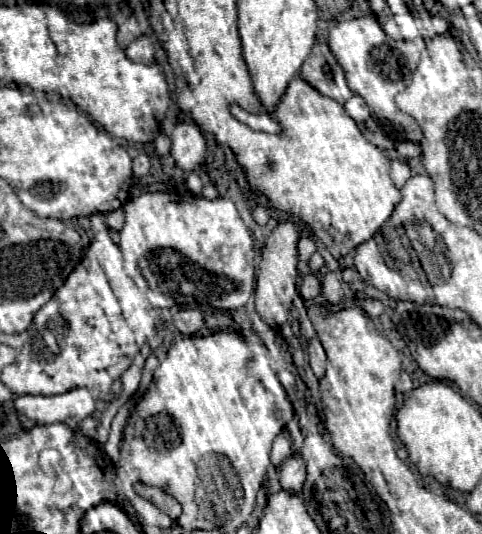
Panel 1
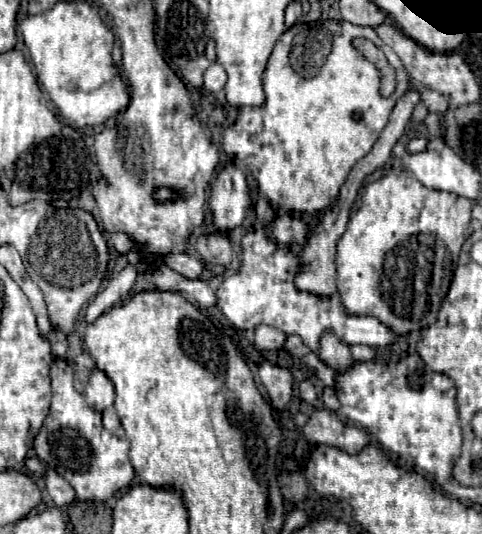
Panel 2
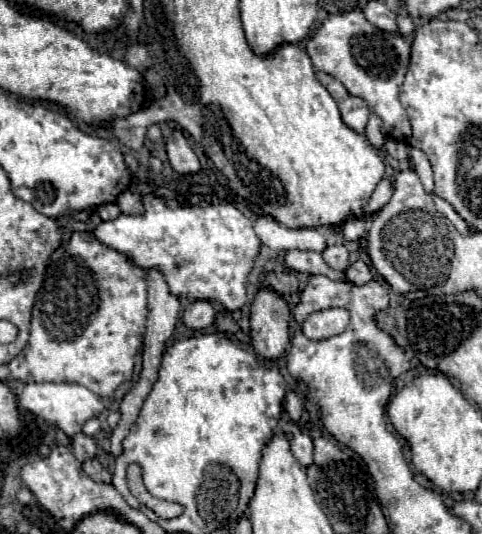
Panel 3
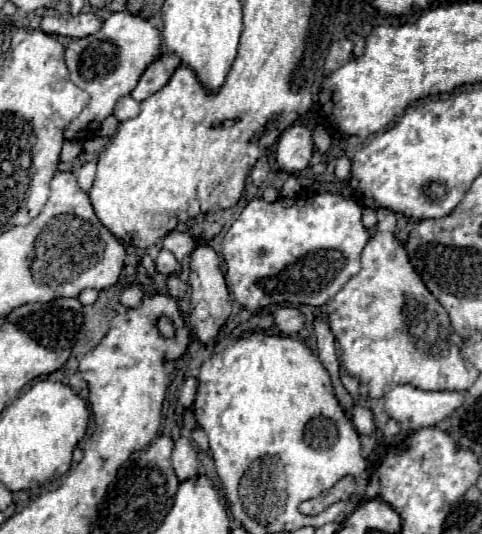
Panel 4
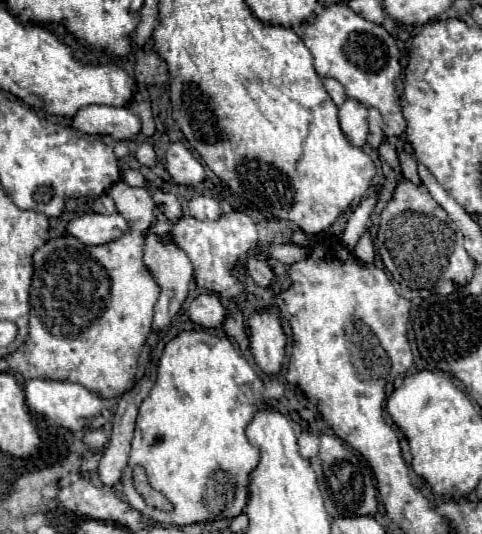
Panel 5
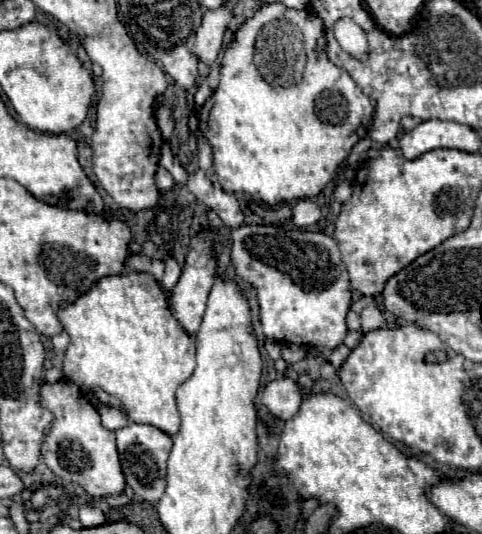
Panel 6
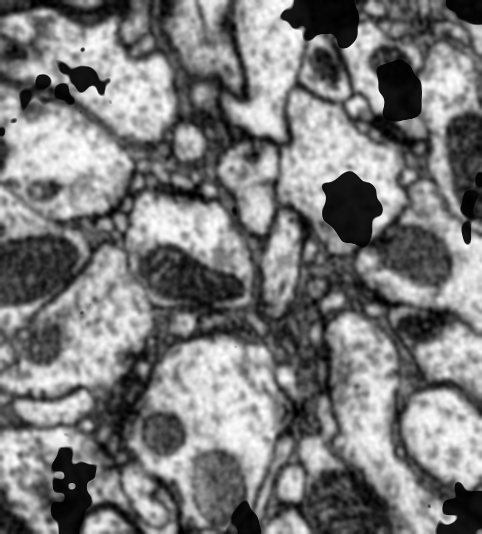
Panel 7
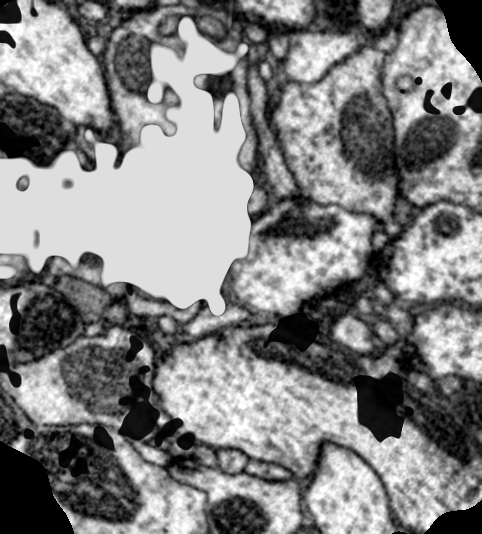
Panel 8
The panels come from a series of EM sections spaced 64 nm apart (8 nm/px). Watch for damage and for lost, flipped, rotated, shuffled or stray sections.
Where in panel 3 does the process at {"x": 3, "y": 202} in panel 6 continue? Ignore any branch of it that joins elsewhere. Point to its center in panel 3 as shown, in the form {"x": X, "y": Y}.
{"x": 414, "y": 247}

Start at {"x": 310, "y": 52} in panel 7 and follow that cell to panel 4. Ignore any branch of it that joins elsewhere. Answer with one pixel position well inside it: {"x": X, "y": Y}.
{"x": 155, "y": 76}

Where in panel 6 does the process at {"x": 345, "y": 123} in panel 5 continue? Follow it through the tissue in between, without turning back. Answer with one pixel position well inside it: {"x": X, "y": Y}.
{"x": 113, "y": 419}

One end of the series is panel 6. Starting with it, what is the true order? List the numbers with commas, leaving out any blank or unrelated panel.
6, 7, 1, 4, 8, 3, 2, 5

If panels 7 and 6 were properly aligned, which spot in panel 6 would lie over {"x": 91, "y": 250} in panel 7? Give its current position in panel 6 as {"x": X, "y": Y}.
{"x": 389, "y": 296}

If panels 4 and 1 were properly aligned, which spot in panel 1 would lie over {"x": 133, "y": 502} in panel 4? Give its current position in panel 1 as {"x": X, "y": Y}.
{"x": 348, "y": 502}

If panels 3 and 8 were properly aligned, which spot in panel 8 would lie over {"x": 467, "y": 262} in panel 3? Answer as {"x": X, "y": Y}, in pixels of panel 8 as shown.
{"x": 54, "y": 394}

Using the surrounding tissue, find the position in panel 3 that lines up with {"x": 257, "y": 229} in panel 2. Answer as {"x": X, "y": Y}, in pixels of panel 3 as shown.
{"x": 233, "y": 308}

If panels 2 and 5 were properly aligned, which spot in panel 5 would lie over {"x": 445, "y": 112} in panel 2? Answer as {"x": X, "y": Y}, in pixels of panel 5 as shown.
{"x": 73, "y": 461}

